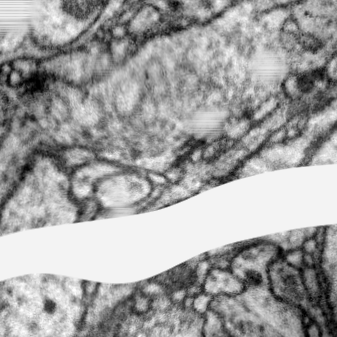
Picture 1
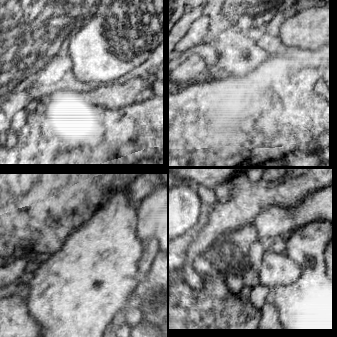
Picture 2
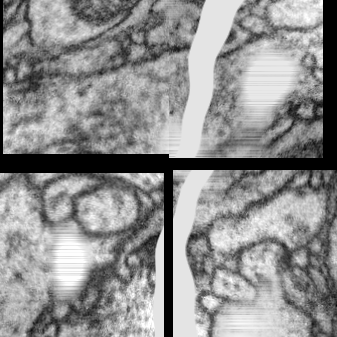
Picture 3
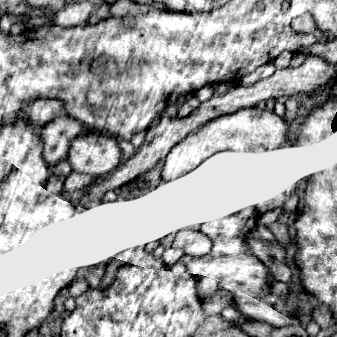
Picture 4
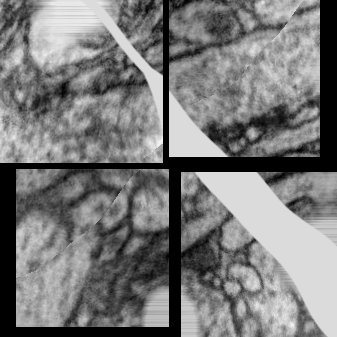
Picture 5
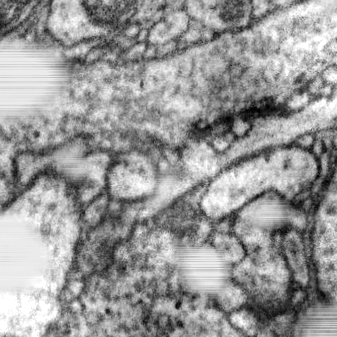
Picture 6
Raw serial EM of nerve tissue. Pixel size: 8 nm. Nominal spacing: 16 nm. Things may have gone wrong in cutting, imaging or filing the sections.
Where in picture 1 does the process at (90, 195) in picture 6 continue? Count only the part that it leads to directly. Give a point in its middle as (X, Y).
(88, 175)

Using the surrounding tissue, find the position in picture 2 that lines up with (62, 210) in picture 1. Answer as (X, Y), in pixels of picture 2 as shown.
(128, 245)

